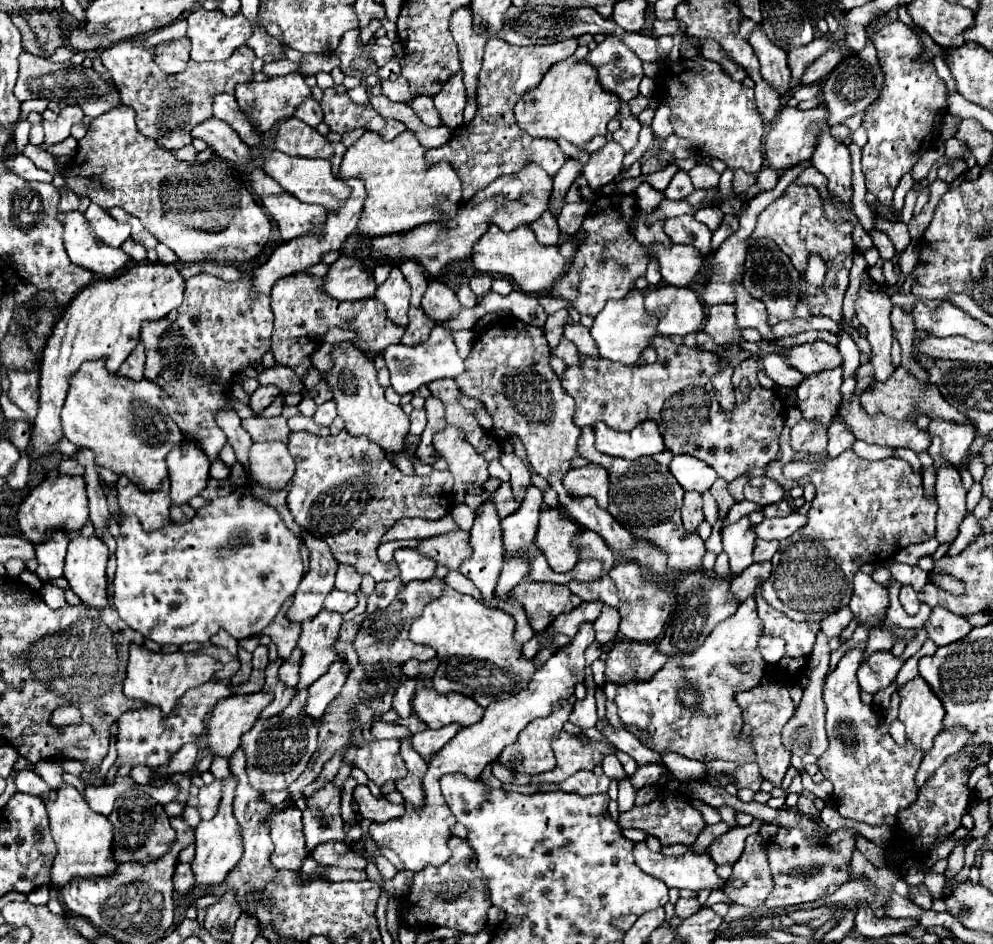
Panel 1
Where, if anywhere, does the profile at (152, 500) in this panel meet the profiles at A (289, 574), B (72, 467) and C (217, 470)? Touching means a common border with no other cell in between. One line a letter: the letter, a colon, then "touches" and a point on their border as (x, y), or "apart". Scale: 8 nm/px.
A: touches (141, 524)
B: apart
C: apart

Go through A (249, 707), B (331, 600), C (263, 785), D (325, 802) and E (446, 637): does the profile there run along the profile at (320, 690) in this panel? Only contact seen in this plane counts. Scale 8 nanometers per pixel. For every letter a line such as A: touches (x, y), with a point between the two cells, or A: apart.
A: apart
B: apart
C: touches (304, 705)
D: apart
E: apart

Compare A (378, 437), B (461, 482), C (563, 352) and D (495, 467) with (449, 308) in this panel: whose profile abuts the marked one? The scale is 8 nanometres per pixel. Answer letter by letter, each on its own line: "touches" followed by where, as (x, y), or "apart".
A: apart
B: apart
C: apart
D: apart

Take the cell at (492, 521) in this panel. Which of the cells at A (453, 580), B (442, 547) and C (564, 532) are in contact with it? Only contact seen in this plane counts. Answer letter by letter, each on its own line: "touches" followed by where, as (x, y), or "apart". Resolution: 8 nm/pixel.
A: touches (473, 583)
B: touches (470, 551)
C: apart

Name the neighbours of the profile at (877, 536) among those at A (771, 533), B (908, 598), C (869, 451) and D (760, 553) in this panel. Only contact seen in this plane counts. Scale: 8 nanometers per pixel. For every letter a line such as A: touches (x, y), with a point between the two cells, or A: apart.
A: touches (797, 530)
B: apart
C: touches (869, 459)
D: touches (776, 551)

